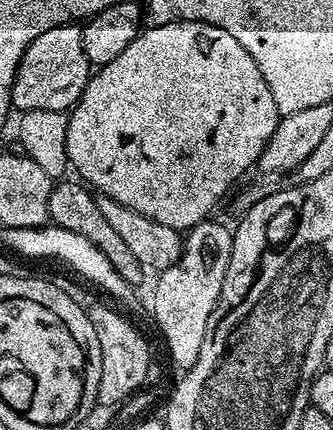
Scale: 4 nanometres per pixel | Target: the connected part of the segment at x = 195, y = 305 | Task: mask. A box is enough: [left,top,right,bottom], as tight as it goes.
[153,220,233,368]

